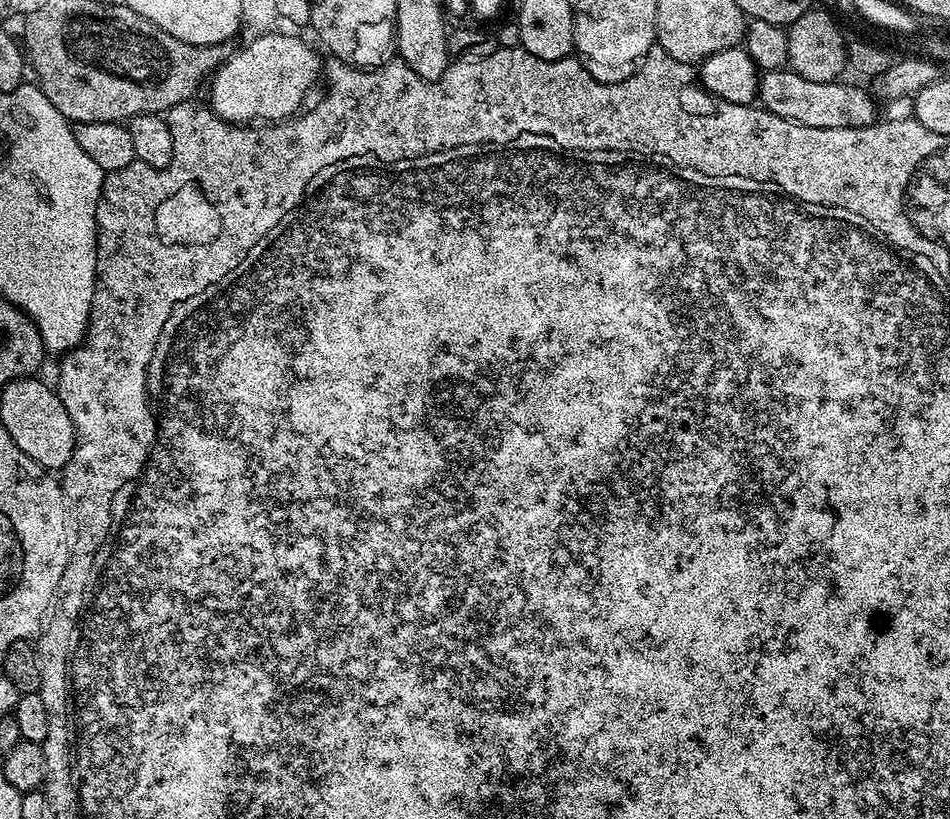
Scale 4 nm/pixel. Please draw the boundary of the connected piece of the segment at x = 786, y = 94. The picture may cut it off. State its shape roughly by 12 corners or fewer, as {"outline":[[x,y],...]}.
{"outline":[[791,70],[760,77],[758,104],[802,126],[877,123],[877,101]]}

